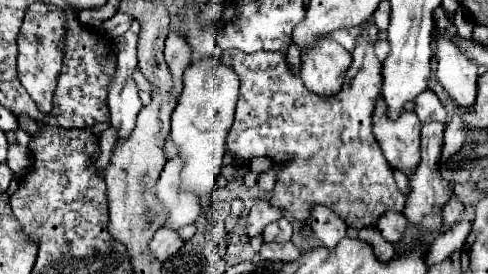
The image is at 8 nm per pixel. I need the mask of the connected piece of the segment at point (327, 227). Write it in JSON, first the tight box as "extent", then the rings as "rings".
{"extent":[310,208,346,248],"rings":[[[314,208],[314,212],[310,212],[310,222],[314,234],[328,248],[336,248],[336,244],[346,236],[346,222],[340,216],[334,216],[330,208]]]}

